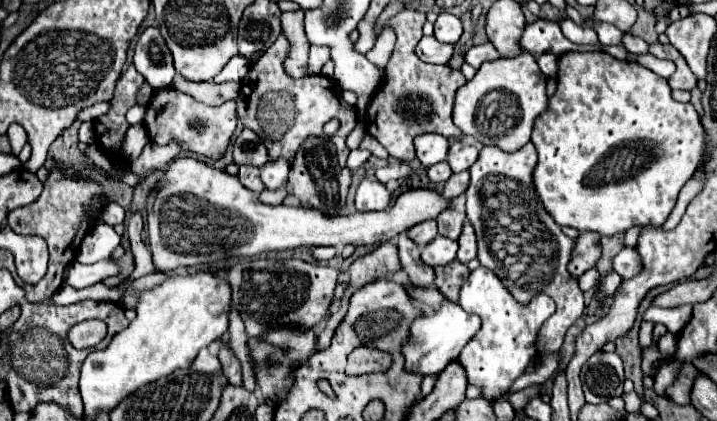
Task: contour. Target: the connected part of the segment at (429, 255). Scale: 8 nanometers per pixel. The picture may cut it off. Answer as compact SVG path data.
M438 235L436 239L432 239L424 249L422 249L422 261L430 267L438 267L438 265L448 265L450 261L456 259L456 251L458 251L458 243L450 241L448 237Z

